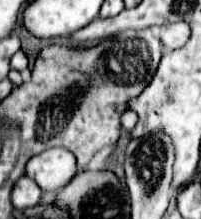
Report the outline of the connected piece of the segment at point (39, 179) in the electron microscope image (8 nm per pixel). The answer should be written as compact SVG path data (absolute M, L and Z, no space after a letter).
M53 147L53 149L47 149L47 151L31 157L25 173L43 191L55 193L55 191L63 189L77 173L75 157L73 157L73 153L69 153L69 149Z

